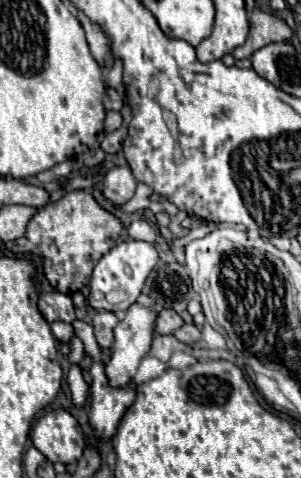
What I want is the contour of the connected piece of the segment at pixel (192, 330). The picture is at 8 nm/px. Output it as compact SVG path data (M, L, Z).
M182 325L180 329L176 329L174 337L176 337L178 341L182 341L182 343L194 345L194 343L198 343L198 341L202 339L202 333L200 333L200 329L198 329L196 325Z

